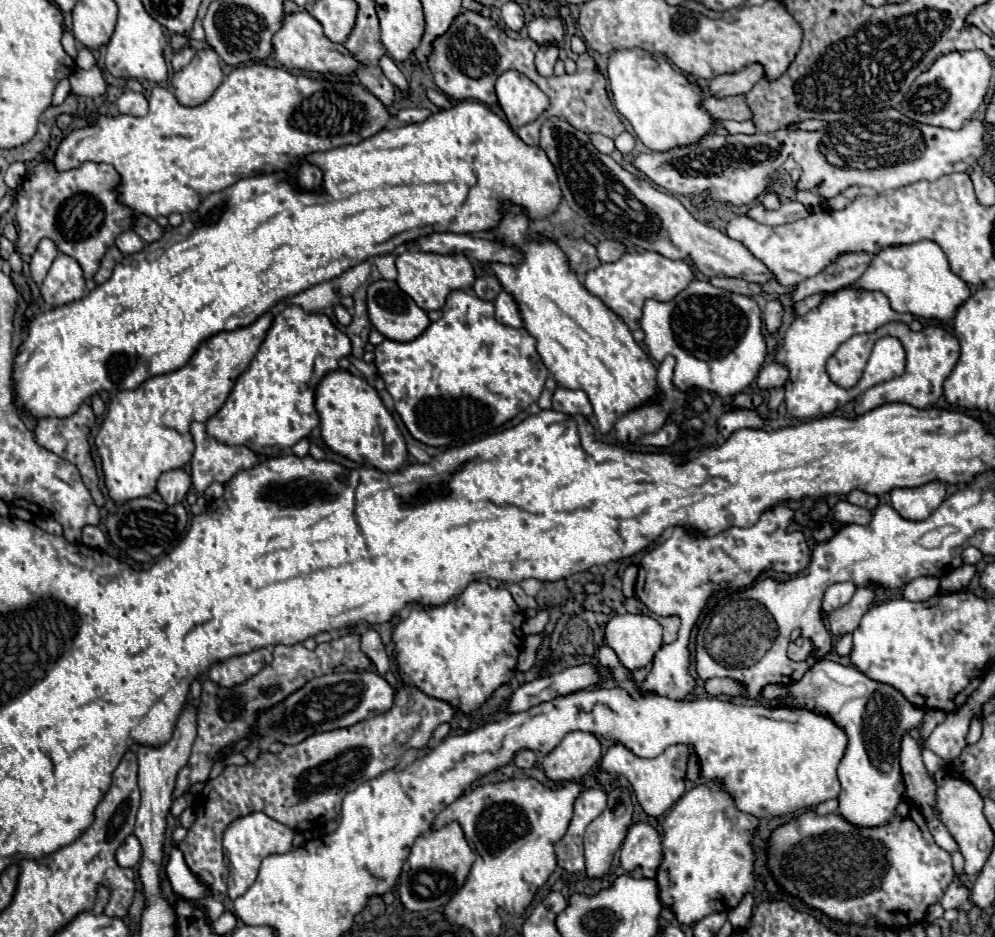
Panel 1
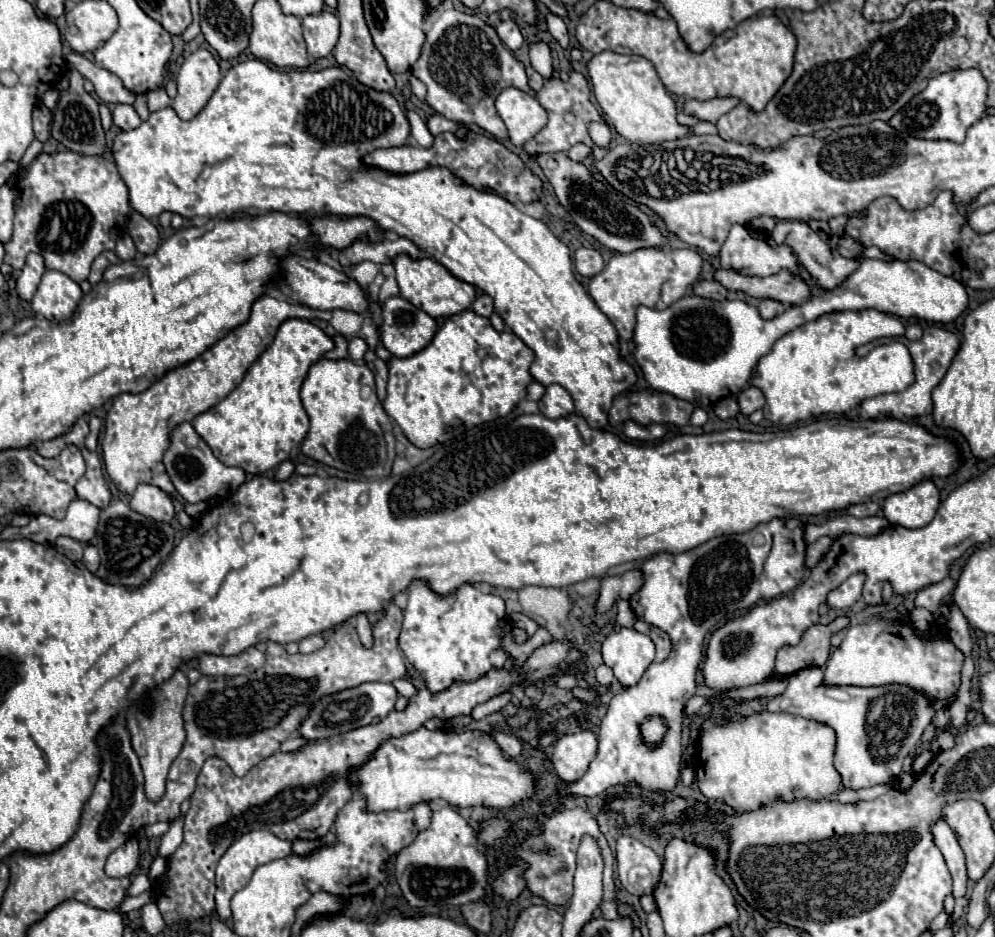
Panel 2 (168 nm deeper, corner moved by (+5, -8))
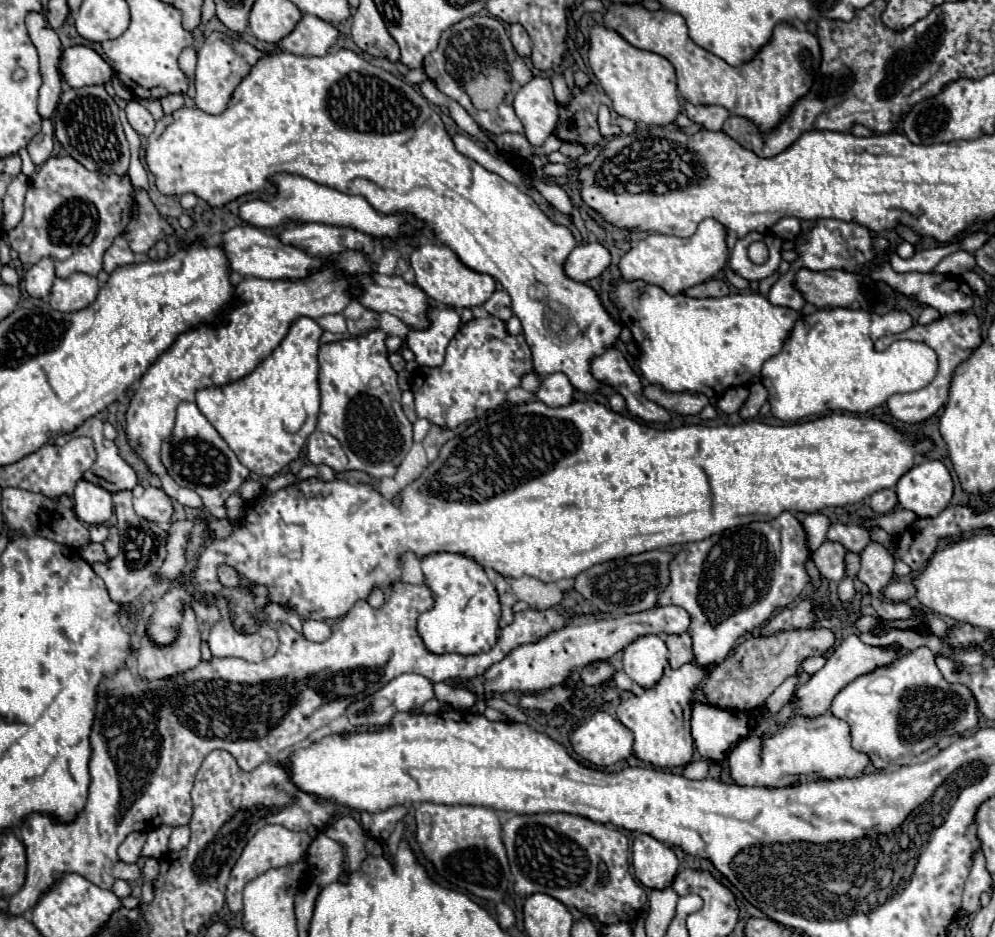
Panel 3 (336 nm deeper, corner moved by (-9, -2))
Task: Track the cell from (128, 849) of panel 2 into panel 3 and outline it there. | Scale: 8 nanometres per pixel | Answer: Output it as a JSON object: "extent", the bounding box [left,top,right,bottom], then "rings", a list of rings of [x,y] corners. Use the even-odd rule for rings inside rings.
{"extent":[119,832,147,864],"rings":[[[131,832],[119,846],[119,858],[127,864],[137,862],[139,854],[141,854],[141,848],[145,844],[145,838],[147,838],[145,832]]]}

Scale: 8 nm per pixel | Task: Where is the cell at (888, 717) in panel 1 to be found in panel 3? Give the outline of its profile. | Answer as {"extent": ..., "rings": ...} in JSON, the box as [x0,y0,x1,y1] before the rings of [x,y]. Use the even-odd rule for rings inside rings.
{"extent":[831,646,979,770],"rings":[[[925,646],[917,648],[915,652],[909,652],[907,656],[893,660],[887,666],[879,666],[855,678],[835,696],[831,704],[831,714],[845,720],[851,726],[851,738],[855,750],[865,752],[877,770],[889,770],[893,766],[911,764],[915,756],[935,746],[939,738],[963,734],[979,724],[979,708],[971,690],[965,684],[947,682],[941,676],[939,668],[935,666],[933,652]]]}

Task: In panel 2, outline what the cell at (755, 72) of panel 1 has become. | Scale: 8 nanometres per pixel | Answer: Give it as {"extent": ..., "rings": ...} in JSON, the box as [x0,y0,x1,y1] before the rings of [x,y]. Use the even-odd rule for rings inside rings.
{"extent":[683,96,739,122],"rings":[[[735,96],[713,98],[713,100],[687,100],[683,112],[697,116],[699,120],[705,120],[705,122],[717,122],[719,116],[727,114],[737,104],[739,104],[739,98],[735,98]]]}

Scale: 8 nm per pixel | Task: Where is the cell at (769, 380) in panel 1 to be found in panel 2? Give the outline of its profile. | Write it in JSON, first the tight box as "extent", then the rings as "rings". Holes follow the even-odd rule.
{"extent":[739,386,765,416],"rings":[[[747,386],[741,392],[741,396],[739,396],[739,408],[741,408],[743,414],[749,416],[751,412],[755,412],[755,410],[759,410],[763,406],[765,406],[765,396],[763,396],[763,392],[757,386]]]}

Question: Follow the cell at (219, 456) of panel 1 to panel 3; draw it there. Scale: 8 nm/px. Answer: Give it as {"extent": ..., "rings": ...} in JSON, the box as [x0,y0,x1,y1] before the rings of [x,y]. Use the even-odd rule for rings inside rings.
{"extent":[161,402,249,518],"rings":[[[195,402],[179,404],[175,428],[161,444],[161,462],[179,486],[189,488],[203,498],[205,508],[215,518],[227,518],[223,508],[225,498],[235,494],[239,486],[249,478],[249,470],[237,460],[235,452],[227,446],[227,442],[223,442],[219,432],[207,422],[207,418],[203,418]]]}

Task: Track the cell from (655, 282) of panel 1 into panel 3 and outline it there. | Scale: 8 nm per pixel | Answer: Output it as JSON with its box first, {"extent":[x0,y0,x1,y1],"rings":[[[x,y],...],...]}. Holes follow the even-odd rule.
{"extent":[619,218,729,294],"rings":[[[707,218],[697,226],[695,234],[689,238],[649,234],[621,258],[619,268],[623,278],[639,278],[663,286],[663,290],[667,290],[669,294],[677,294],[695,284],[715,278],[723,270],[727,260],[729,260],[727,230],[721,222]]]}

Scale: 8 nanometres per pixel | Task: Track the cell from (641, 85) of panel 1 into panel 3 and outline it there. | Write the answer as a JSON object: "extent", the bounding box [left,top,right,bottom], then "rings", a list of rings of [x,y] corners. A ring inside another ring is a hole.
{"extent":[589,26,681,124],"rings":[[[593,26],[589,32],[589,66],[613,100],[613,108],[617,114],[639,120],[643,124],[671,124],[681,112],[677,98],[677,82],[675,70],[669,60],[655,52],[639,50],[631,46],[621,34],[605,26]]]}

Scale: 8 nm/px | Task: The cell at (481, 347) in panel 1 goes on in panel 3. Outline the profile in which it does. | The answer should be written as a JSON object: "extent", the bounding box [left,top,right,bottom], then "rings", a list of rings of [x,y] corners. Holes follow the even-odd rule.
{"extent":[413,316,531,428],"rings":[[[489,316],[485,320],[471,320],[463,324],[449,342],[443,366],[431,368],[419,388],[413,386],[417,416],[427,418],[437,426],[457,428],[485,410],[501,406],[505,394],[519,386],[521,376],[531,370],[531,350],[521,334],[507,334],[507,328],[499,318]]]}

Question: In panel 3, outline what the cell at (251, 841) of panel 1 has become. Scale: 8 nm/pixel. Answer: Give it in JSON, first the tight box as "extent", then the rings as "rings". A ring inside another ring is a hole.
{"extent":[227,824,317,912],"rings":[[[269,824],[269,826],[263,826],[249,842],[247,846],[243,848],[243,854],[239,856],[237,864],[233,866],[231,870],[231,880],[227,884],[227,906],[231,912],[241,912],[243,910],[243,888],[247,882],[255,880],[257,876],[261,876],[263,872],[267,872],[269,868],[281,868],[281,866],[289,866],[289,864],[295,864],[299,862],[305,854],[307,854],[307,848],[313,840],[317,830],[309,830],[309,832],[293,832],[293,830],[287,830],[283,826],[275,826],[275,824]]]}

